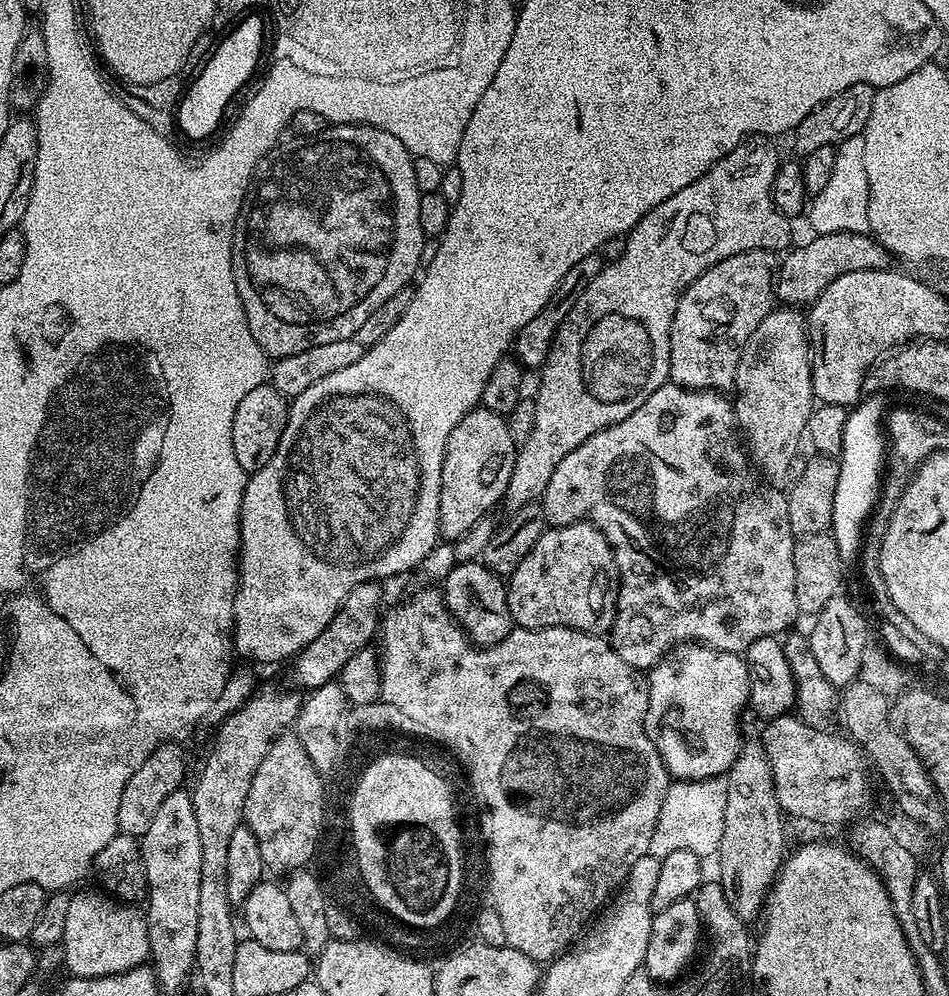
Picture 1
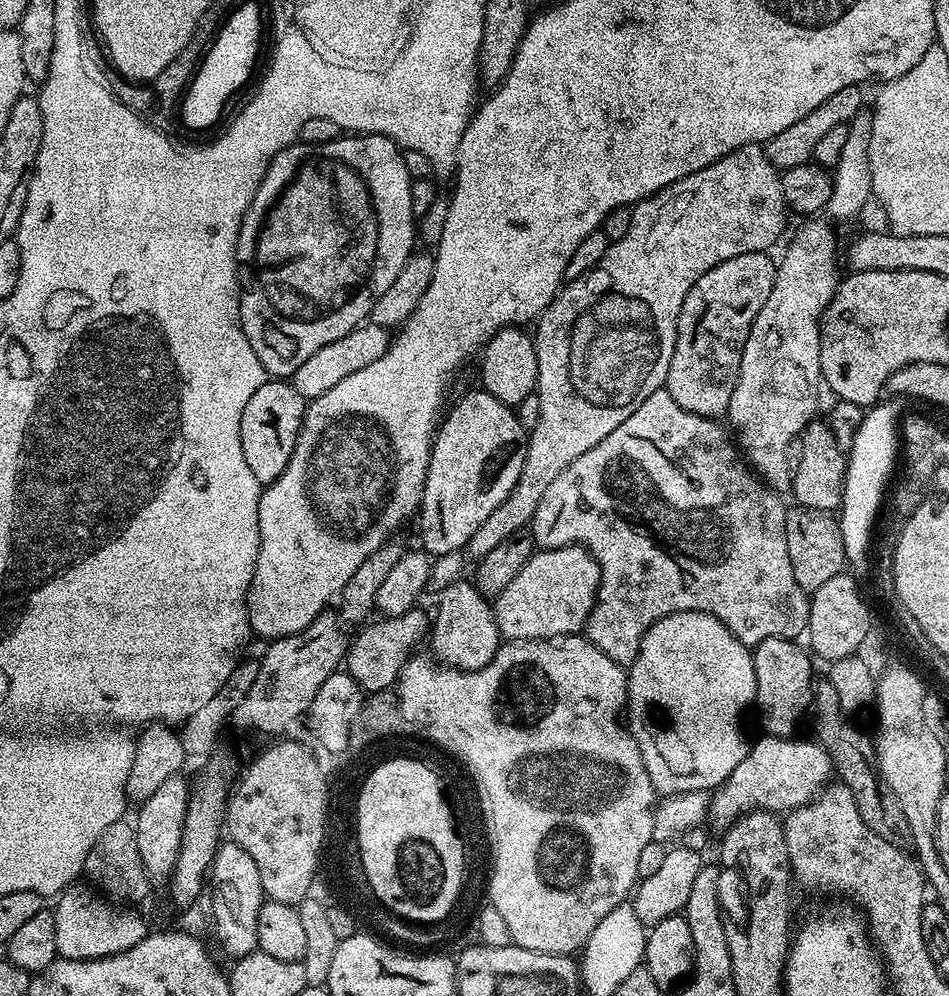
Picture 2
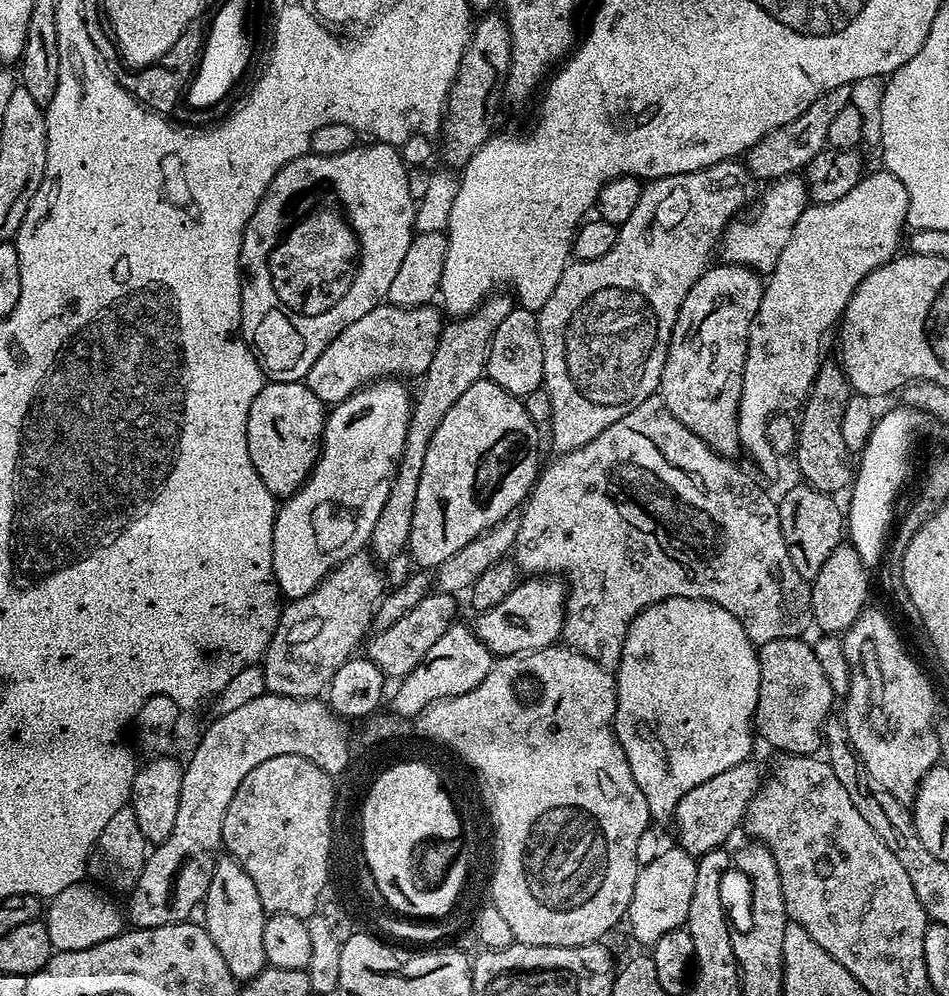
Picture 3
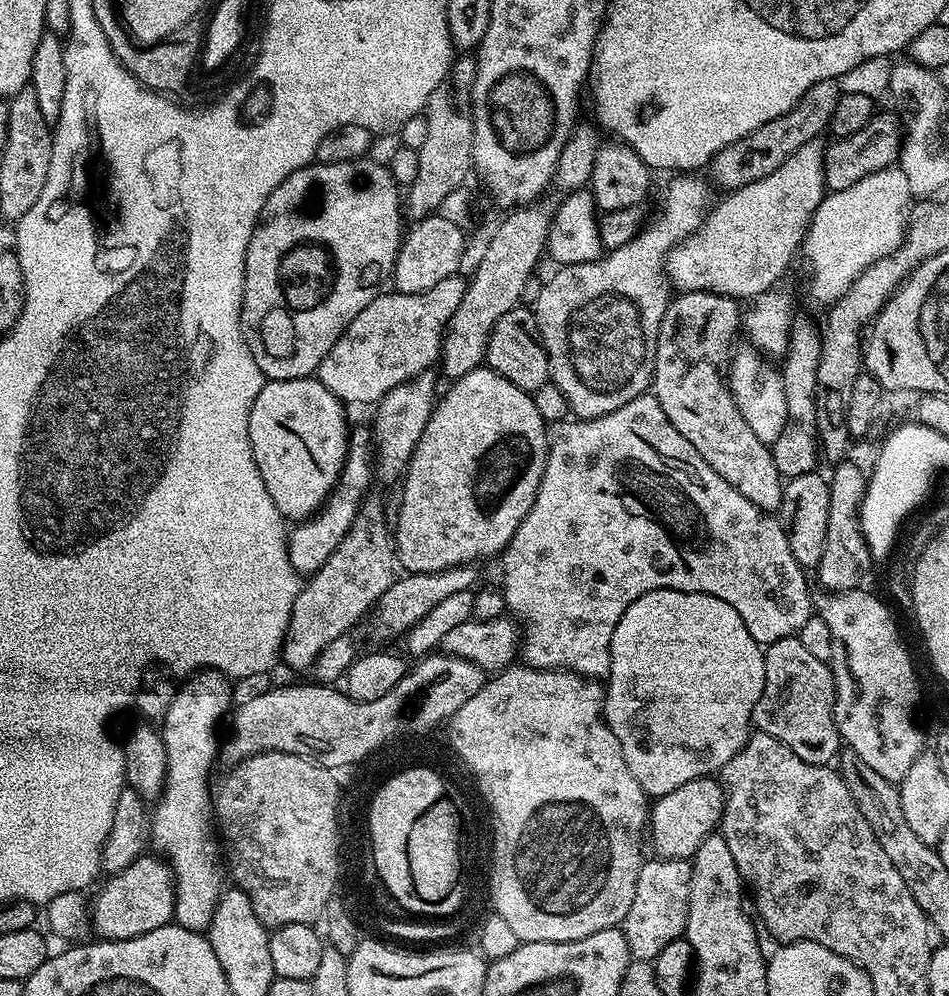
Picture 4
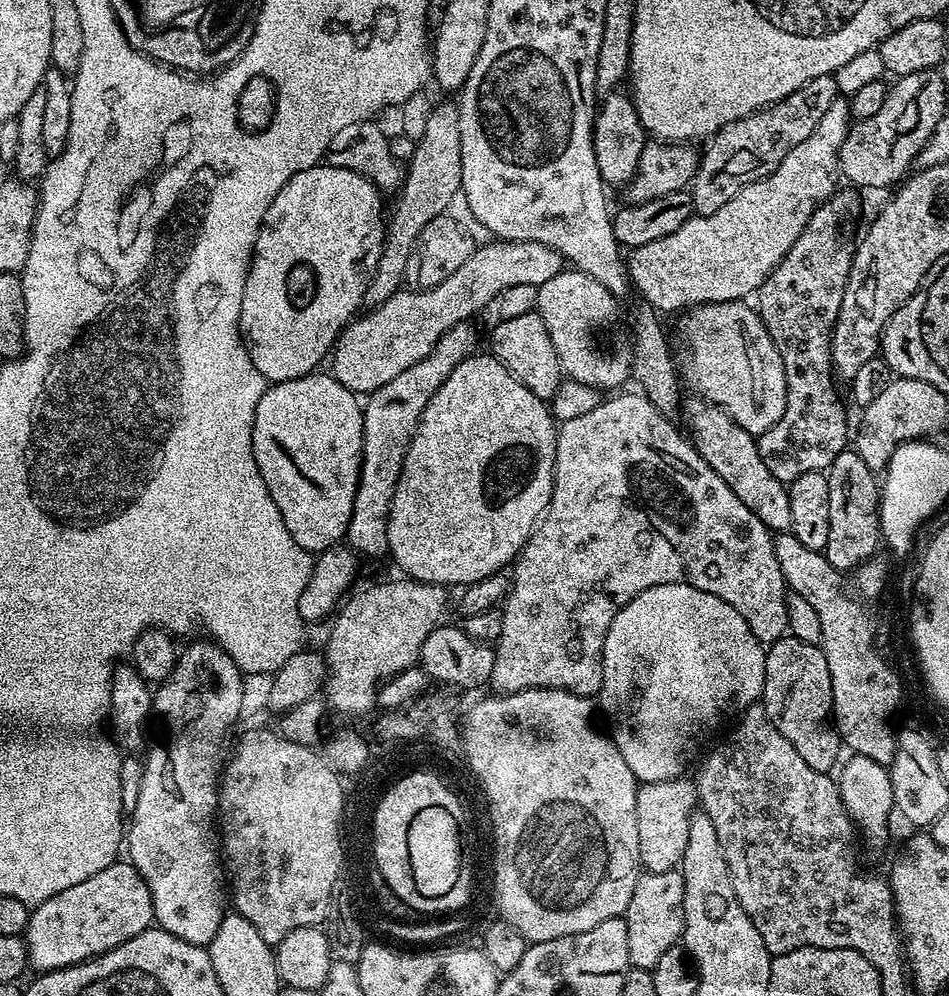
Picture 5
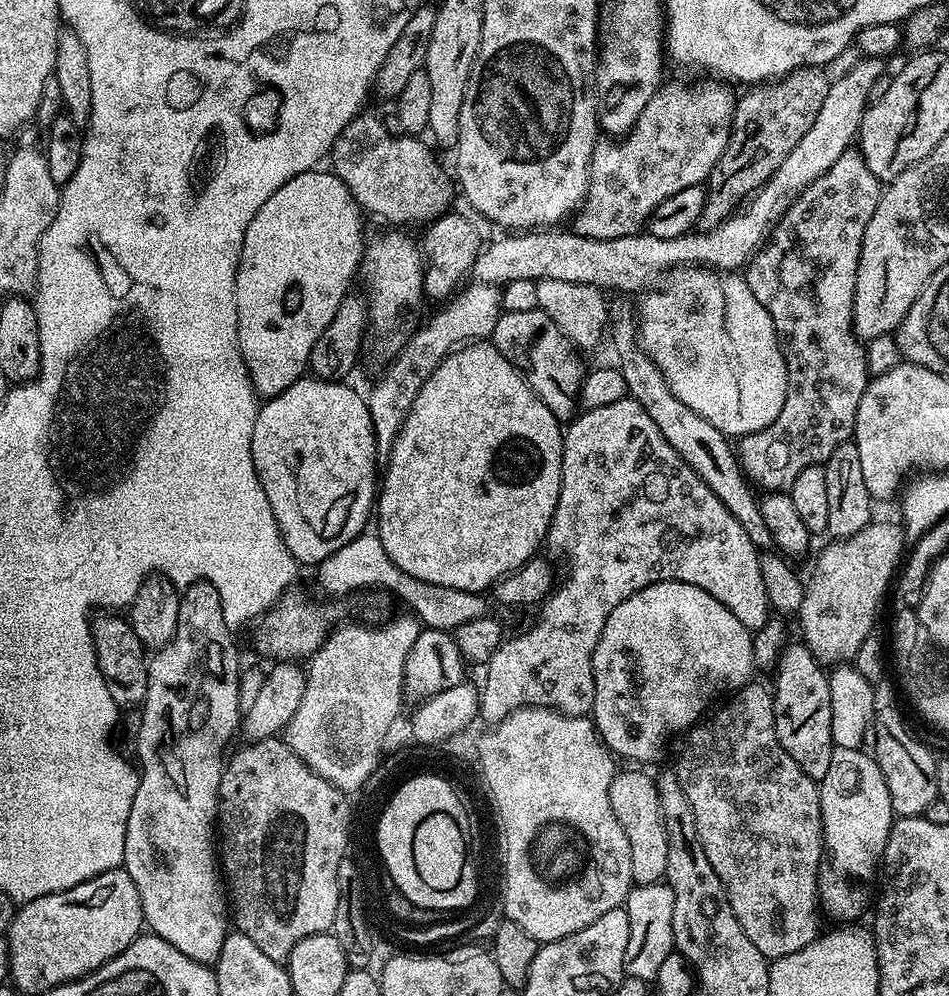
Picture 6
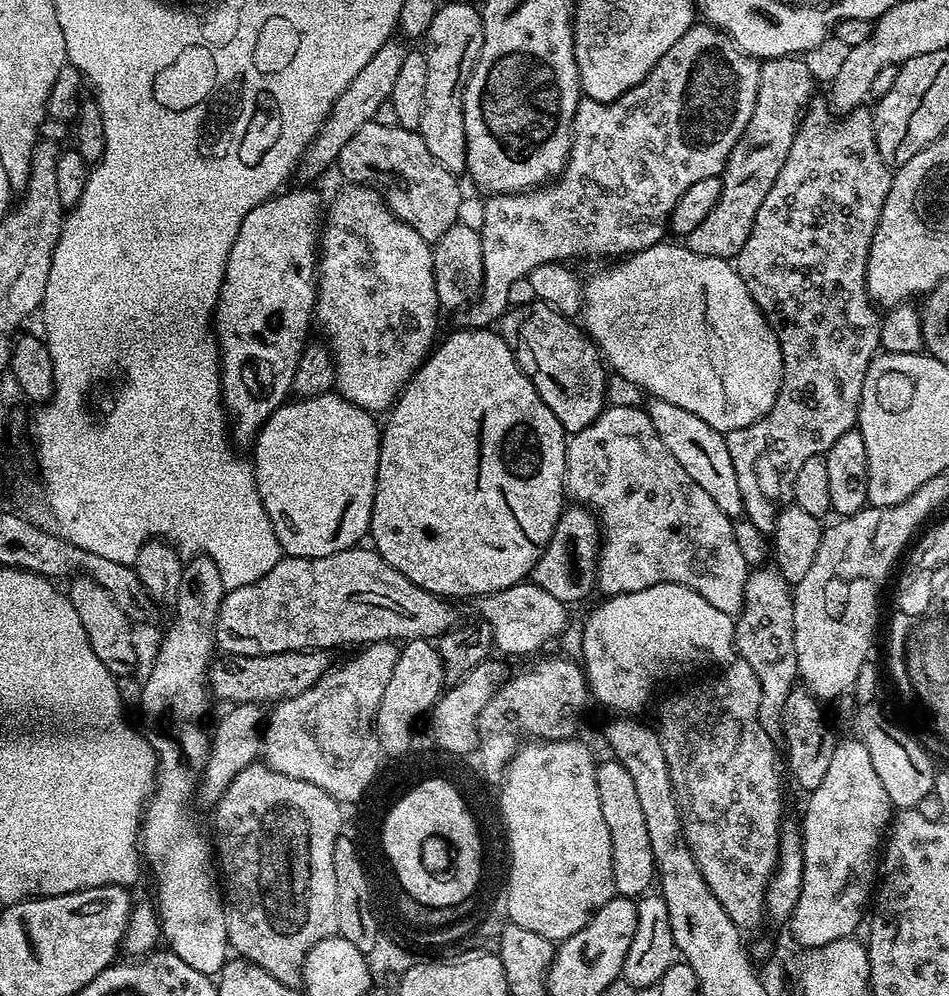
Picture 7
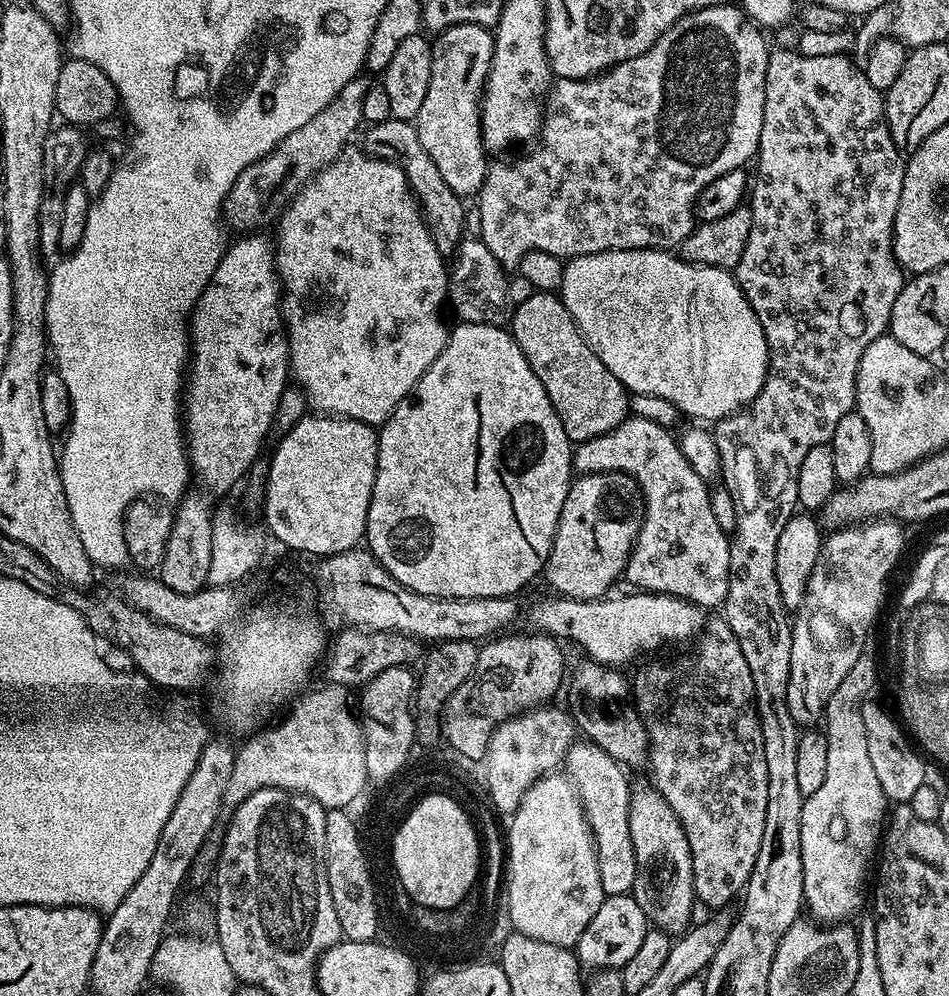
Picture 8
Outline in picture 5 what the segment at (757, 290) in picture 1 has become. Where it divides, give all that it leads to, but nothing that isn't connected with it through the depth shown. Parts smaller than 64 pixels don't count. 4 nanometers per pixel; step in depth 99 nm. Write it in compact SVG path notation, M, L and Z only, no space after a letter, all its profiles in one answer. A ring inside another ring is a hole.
M699 398L685 399L682 404L682 412L688 415L688 424L692 427L690 439L696 446L696 453L708 463L738 494L742 502L757 516L764 525L773 533L787 532L792 527L790 522L790 498L785 481L774 478L762 462L762 454L756 445L757 437L753 433L742 430L738 422L734 422L716 404L710 404L707 400Z

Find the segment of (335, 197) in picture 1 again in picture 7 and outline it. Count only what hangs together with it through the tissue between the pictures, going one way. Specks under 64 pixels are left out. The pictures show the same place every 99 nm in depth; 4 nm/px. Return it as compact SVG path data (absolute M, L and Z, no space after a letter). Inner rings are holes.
M296 188L293 192L289 190L281 191L279 194L274 194L269 200L263 200L258 206L254 206L254 210L250 210L250 214L246 214L246 218L242 218L242 226L238 230L238 238L234 238L234 246L230 246L230 254L227 256L224 262L224 281L220 287L220 293L218 294L218 302L216 303L216 311L214 313L214 331L216 334L216 344L220 347L220 391L224 397L224 407L226 409L227 419L230 421L230 436L233 441L236 440L240 444L251 445L257 434L260 433L260 428L270 418L270 414L274 414L274 410L280 407L289 399L290 389L294 382L294 370L298 366L300 356L304 352L304 345L309 339L308 336L308 323L311 325L314 320L314 313L316 310L316 297L318 295L318 233L322 227L322 204L320 208L320 196L316 192L311 192L308 188Z

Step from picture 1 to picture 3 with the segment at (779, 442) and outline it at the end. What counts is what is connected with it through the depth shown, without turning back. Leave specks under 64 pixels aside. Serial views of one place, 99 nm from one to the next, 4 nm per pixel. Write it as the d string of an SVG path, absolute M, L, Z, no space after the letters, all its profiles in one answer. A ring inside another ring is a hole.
M887 169L878 170L862 176L850 193L844 194L838 201L810 204L804 208L791 231L790 241L767 277L762 301L750 324L742 398L739 400L738 436L743 451L746 454L748 452L768 478L779 474L781 464L767 437L769 418L792 412L796 407L799 409L807 401L822 362L822 358L819 358L822 336L837 325L854 290L863 282L866 274L892 260L899 251L899 244L902 244L900 236L907 225L909 194L900 179Z

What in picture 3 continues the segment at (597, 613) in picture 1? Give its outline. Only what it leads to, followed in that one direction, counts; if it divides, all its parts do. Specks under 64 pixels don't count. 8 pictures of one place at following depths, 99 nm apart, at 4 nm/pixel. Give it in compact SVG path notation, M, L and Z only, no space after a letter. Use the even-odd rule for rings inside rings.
M524 578L510 590L510 594L498 606L490 606L490 610L475 613L470 627L484 645L492 651L493 657L513 656L519 652L533 652L553 647L561 639L564 629L564 601L566 584L560 578Z

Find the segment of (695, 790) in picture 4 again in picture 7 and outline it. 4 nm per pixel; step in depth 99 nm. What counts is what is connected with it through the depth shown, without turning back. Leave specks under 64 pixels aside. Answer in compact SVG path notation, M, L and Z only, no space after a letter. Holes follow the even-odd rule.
M614 758L597 763L596 782L598 784L598 802L602 802L602 818L610 830L612 843L612 886L619 895L639 898L653 887L657 879L656 858L650 846L650 834L646 834L646 818L642 806L638 803L638 790L634 790L634 781L626 774L624 767Z

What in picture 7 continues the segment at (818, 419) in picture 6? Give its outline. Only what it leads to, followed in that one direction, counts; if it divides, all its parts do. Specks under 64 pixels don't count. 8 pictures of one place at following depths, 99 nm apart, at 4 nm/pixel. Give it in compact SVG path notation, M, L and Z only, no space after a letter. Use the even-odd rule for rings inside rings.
M867 107L853 108L843 113L844 120L837 124L828 124L828 116L820 112L816 117L811 114L801 119L800 127L796 130L796 137L786 154L786 160L782 162L782 168L778 170L778 176L770 186L770 192L758 206L758 214L754 222L754 230L750 230L750 238L746 238L746 246L742 246L740 253L734 257L736 273L746 282L746 290L750 290L750 298L760 308L760 312L768 320L768 325L774 330L774 334L780 343L782 350L782 362L784 363L784 383L780 385L780 393L774 402L774 406L758 422L754 422L745 428L739 428L725 435L726 447L730 452L730 459L734 464L734 472L737 475L738 487L741 490L742 502L744 503L743 515L762 533L771 533L776 527L776 514L781 506L787 505L792 500L792 487L794 478L798 478L798 470L806 458L824 456L834 442L846 432L851 432L857 427L856 415L860 412L860 399L862 398L862 382L866 382L866 370L870 366L873 356L881 351L880 347L880 322L881 313L870 303L868 299L868 287L866 286L866 266L870 246L874 238L874 230L878 226L878 218L882 214L882 206L886 202L886 194L890 194L892 185L893 169L878 154L876 135L872 125L872 112Z

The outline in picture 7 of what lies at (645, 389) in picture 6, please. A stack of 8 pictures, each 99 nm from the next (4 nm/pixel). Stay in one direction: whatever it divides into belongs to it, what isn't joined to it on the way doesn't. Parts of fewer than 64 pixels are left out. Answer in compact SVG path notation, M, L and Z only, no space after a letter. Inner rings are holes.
M653 397L646 406L646 411L651 419L655 432L662 439L666 450L674 455L678 464L682 466L686 474L698 482L702 490L713 498L729 519L739 519L744 513L741 490L738 487L737 475L734 472L734 464L730 459L730 452L726 447L725 435L707 425L696 414L684 410L673 403Z

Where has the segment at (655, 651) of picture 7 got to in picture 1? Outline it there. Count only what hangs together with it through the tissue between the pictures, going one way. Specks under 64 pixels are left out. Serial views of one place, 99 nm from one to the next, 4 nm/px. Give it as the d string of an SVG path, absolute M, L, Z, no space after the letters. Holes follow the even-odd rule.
M685 642L676 645L664 659L647 673L648 709L644 728L654 742L669 777L681 780L700 780L723 777L738 758L740 736L739 712L748 704L748 665L743 655L719 652L708 644Z

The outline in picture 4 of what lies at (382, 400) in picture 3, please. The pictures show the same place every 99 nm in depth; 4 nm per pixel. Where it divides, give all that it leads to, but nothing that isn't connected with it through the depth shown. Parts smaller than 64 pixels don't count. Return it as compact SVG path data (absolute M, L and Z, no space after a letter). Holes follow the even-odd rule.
M360 428L351 433L348 445L348 457L344 463L344 469L340 475L339 482L332 489L332 495L324 501L324 507L314 516L297 523L296 528L287 533L288 557L295 566L297 572L301 574L311 574L319 570L321 566L334 554L338 542L350 530L350 526L356 517L356 511L364 503L369 495L368 487L374 484L374 448L370 443L370 432Z

